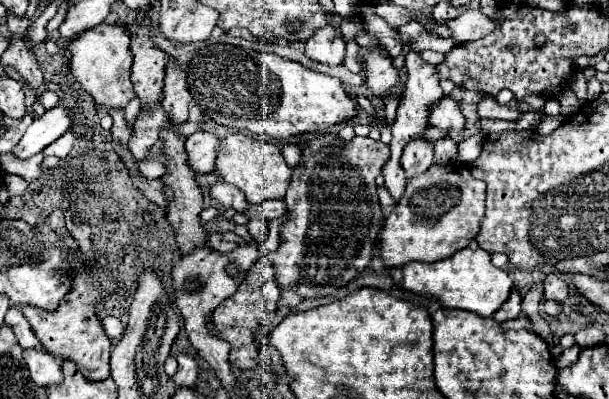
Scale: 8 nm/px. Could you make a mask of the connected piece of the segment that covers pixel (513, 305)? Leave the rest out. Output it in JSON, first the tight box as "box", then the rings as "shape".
{"box":[492,289,522,323],"shape":[[[512,289],[512,293],[510,293],[508,301],[504,303],[504,307],[500,307],[500,311],[496,311],[496,315],[492,315],[492,317],[498,323],[500,321],[506,321],[506,319],[516,319],[520,315],[520,301],[522,301],[520,293],[516,289]]]}

